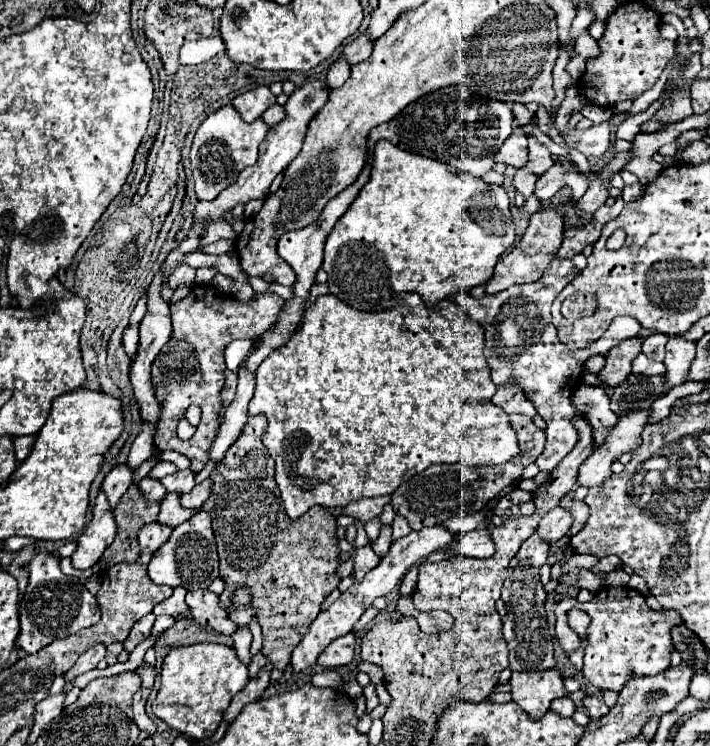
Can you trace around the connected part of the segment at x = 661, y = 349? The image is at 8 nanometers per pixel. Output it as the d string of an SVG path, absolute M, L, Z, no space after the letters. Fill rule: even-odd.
M652 334L646 338L646 342L642 342L642 352L652 358L652 360L664 360L664 352L666 352L666 336L660 334Z

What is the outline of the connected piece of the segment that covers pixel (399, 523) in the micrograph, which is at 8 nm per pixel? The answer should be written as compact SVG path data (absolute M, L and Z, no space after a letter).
M396 516L396 518L394 518L394 524L392 524L392 530L394 530L394 540L398 540L398 538L410 534L412 528L408 526L406 520L402 520L402 516Z

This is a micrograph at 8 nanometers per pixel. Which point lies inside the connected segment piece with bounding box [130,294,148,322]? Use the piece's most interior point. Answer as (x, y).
(141, 308)

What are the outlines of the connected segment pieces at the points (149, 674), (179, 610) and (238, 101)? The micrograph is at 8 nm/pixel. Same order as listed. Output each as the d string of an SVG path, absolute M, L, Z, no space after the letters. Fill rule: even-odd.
M140 664L140 666L136 668L136 672L140 674L144 688L152 688L152 686L154 686L154 668L150 668L150 666L146 666L146 664Z
M180 586L180 588L174 588L174 594L160 602L156 608L154 608L154 614L160 616L160 614L170 614L170 616L178 616L178 614L184 614L188 612L186 608L186 602L184 602L184 596L186 596L186 590Z
M260 86L256 90L244 92L232 100L232 106L240 112L242 120L246 122L254 122L262 118L262 114L274 104L276 104L276 96L270 92L268 86Z

